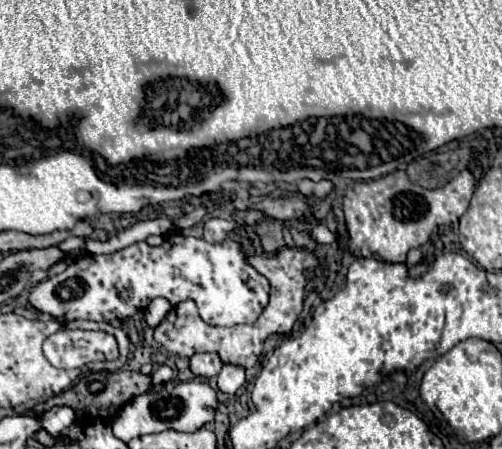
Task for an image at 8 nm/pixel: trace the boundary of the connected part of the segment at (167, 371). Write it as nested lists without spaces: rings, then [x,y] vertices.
[[[161,365],[161,367],[157,367],[153,373],[151,373],[151,377],[153,377],[153,385],[161,385],[161,383],[167,383],[167,381],[171,381],[173,379],[173,369],[169,367],[169,365]]]

